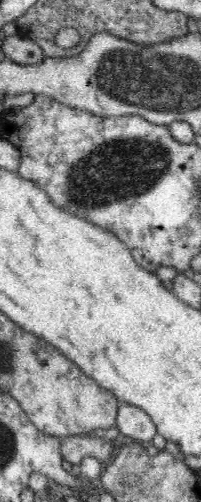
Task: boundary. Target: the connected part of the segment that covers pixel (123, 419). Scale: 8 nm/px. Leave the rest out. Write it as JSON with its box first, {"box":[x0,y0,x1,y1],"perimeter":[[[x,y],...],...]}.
{"box":[116,402,157,444],"perimeter":[[[120,402],[116,415],[117,429],[127,437],[133,437],[136,444],[150,444],[157,435],[157,429],[150,417],[128,402]]]}

